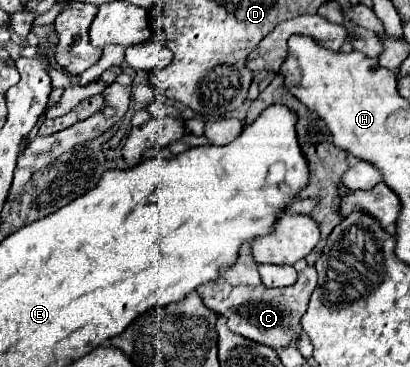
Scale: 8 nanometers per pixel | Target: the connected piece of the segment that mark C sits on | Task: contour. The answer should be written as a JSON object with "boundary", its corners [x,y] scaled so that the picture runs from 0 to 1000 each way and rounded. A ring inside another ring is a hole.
{"boundary":[[[595,662],[595,673],[585,678],[585,711],[556,728],[537,749],[537,760],[517,771],[498,771],[498,782],[483,782],[478,793],[493,804],[502,837],[556,869],[561,902],[576,902],[580,913],[595,913],[624,935],[644,935],[663,951],[693,951],[722,940],[732,924],[737,907],[732,869],[746,853],[746,831],[766,782],[771,782],[766,728],[746,728],[741,738],[732,738],[727,766],[717,777],[683,787],[644,782],[629,749],[629,722],[610,684],[610,662]]]}

